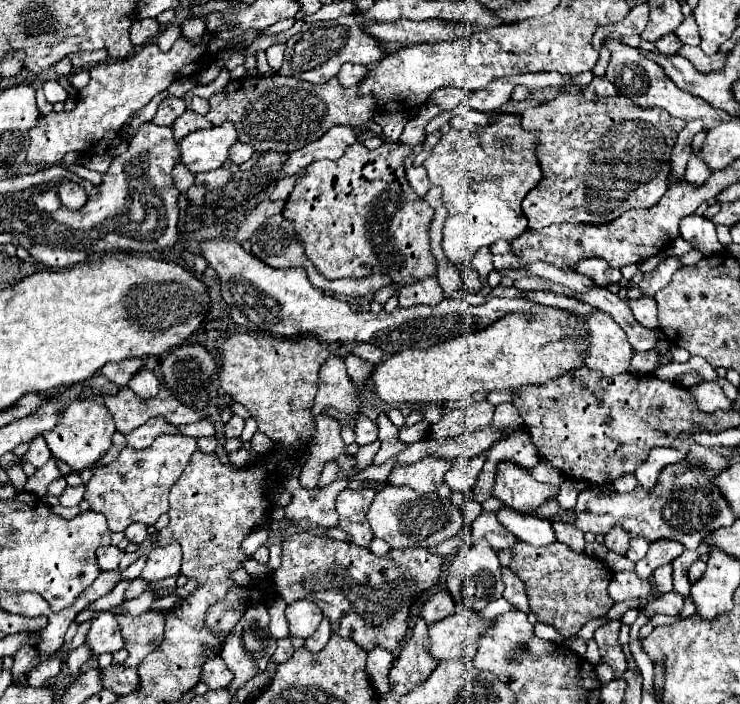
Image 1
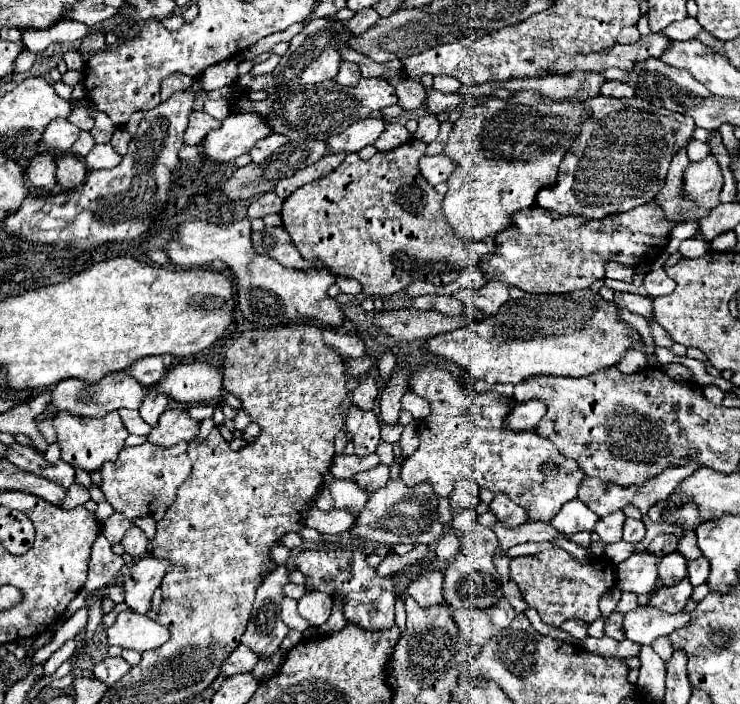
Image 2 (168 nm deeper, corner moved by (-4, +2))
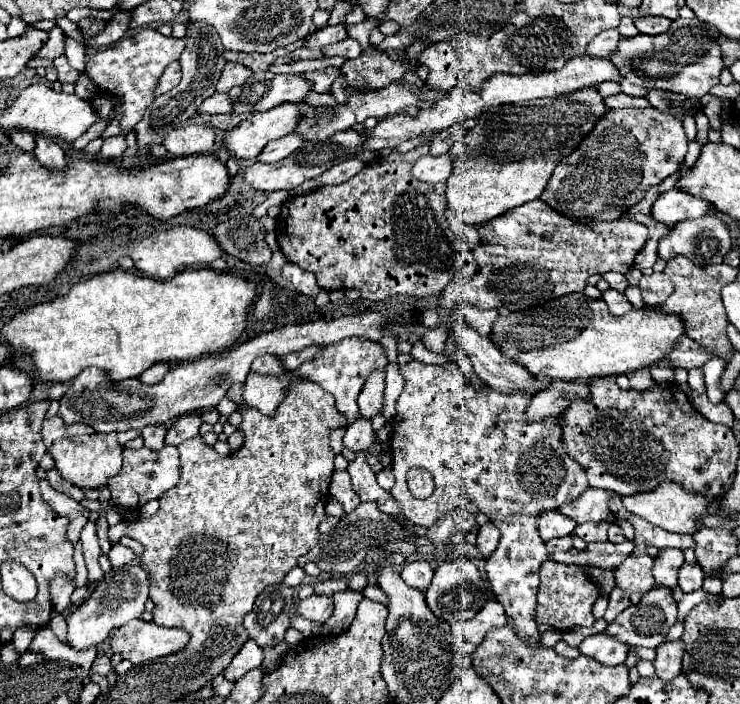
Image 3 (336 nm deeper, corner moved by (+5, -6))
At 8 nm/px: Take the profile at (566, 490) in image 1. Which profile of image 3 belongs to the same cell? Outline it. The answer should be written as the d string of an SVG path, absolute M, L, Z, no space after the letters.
M589 487L577 501L561 505L561 513L567 517L573 517L577 524L587 523L589 521L611 521L615 513L609 509L609 503L613 499L613 491L607 489L593 489Z

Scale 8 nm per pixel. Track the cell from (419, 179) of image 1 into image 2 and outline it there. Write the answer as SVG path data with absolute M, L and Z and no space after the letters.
M444 153L434 155L434 157L424 155L420 159L420 171L430 185L438 185L450 177L450 171L454 171L454 163Z

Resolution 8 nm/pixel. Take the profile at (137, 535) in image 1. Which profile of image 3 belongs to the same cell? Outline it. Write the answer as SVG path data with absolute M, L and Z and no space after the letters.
M115 543L115 545L111 547L111 551L109 551L107 557L109 557L109 561L111 561L111 565L113 565L115 569L125 567L125 565L129 565L129 563L135 561L135 553L133 553L131 549L119 545L119 543Z

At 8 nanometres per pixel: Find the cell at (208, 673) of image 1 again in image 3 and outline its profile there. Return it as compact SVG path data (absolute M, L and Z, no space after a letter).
M247 641L247 643L241 647L241 651L233 657L233 661L225 667L223 675L225 675L227 681L237 681L237 679L241 679L247 671L257 669L257 667L261 665L261 661L263 661L263 651L261 651L261 647L259 647L257 643L253 643L253 641Z

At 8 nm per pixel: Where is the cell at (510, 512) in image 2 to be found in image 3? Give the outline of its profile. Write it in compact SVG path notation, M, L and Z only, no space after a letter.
M487 521L485 525L479 527L479 537L477 537L477 547L483 557L489 557L499 543L499 529L495 527L493 521Z

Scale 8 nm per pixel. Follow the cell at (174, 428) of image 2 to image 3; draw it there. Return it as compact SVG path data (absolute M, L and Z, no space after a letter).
M185 415L185 417L179 417L177 421L173 421L167 429L167 435L165 435L165 444L178 446L185 441L185 439L191 439L199 433L199 425L201 425L201 419L199 415Z

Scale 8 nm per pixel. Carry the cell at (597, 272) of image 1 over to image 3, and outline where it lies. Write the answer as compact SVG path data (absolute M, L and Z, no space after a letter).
M611 271L611 273L605 273L603 279L611 285L611 289L615 289L615 291L619 291L619 293L623 293L623 291L627 289L627 285L629 285L625 275L621 275L621 273L613 273L613 271Z

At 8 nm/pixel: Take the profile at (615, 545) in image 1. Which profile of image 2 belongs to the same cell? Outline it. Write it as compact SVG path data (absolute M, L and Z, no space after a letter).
M614 511L606 517L598 519L598 525L594 525L594 531L598 533L598 537L604 543L614 543L614 541L622 541L622 525L624 525L626 515L622 511Z

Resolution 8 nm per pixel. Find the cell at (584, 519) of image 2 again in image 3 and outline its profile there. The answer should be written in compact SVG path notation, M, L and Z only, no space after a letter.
M545 511L539 517L537 527L539 527L541 537L547 541L547 539L553 539L553 537L567 537L567 535L571 535L575 531L577 523L571 517L565 517L563 513L559 513L559 511Z

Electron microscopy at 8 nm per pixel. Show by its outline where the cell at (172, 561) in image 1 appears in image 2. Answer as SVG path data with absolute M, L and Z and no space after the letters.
M142 557L122 575L124 603L138 615L150 613L152 593L160 587L162 577L166 575L166 561L154 557Z

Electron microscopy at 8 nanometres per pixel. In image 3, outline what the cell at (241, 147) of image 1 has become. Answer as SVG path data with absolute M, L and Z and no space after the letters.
M293 133L281 137L281 139L269 141L269 143L265 145L265 149L259 153L257 161L259 161L259 163L275 163L275 161L291 155L293 151L297 151L297 149L301 147L301 143L303 143L303 139L301 139L299 135L293 135Z

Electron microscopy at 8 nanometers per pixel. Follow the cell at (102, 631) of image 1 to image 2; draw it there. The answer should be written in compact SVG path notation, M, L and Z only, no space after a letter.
M124 611L118 615L116 623L108 627L108 643L124 649L134 649L138 653L158 649L170 637L168 627L156 623L148 615L136 615Z

